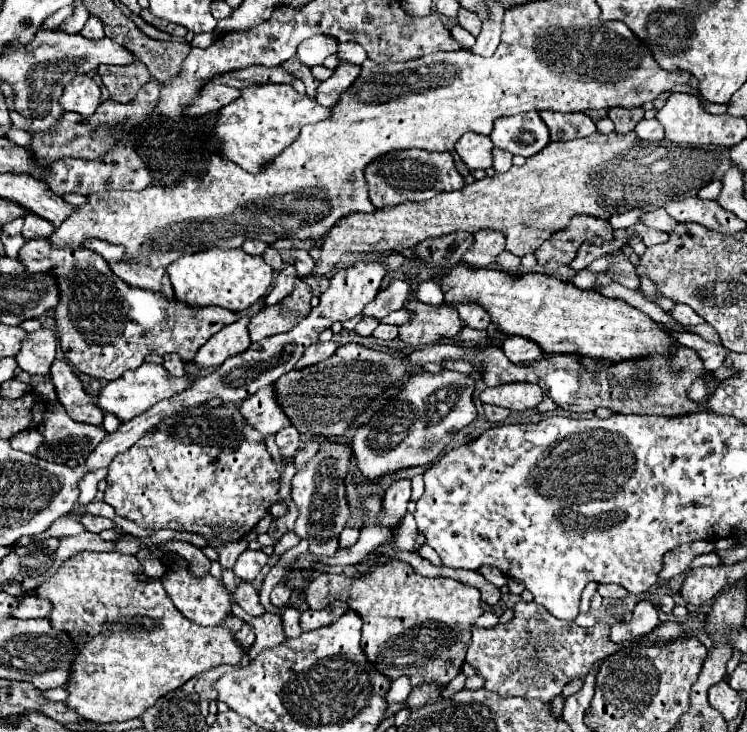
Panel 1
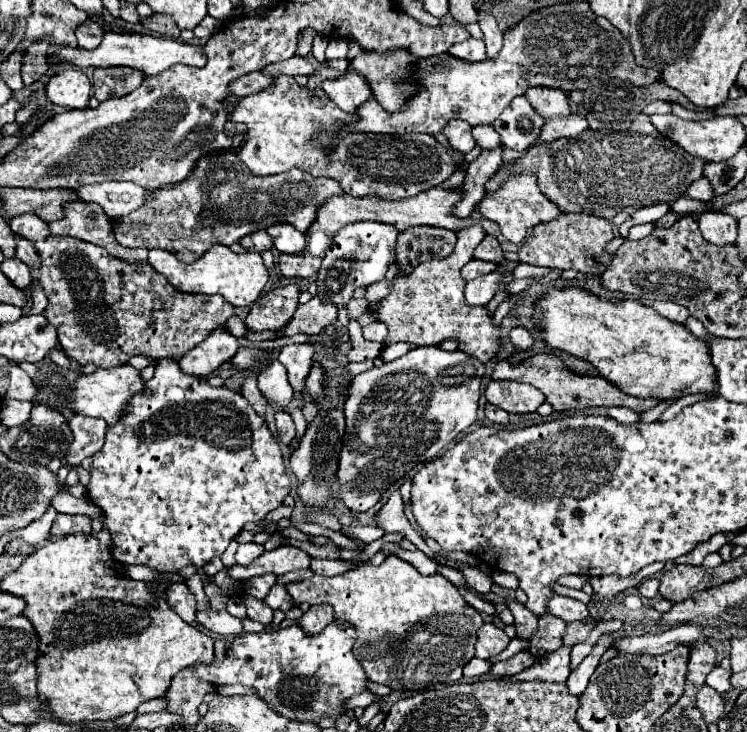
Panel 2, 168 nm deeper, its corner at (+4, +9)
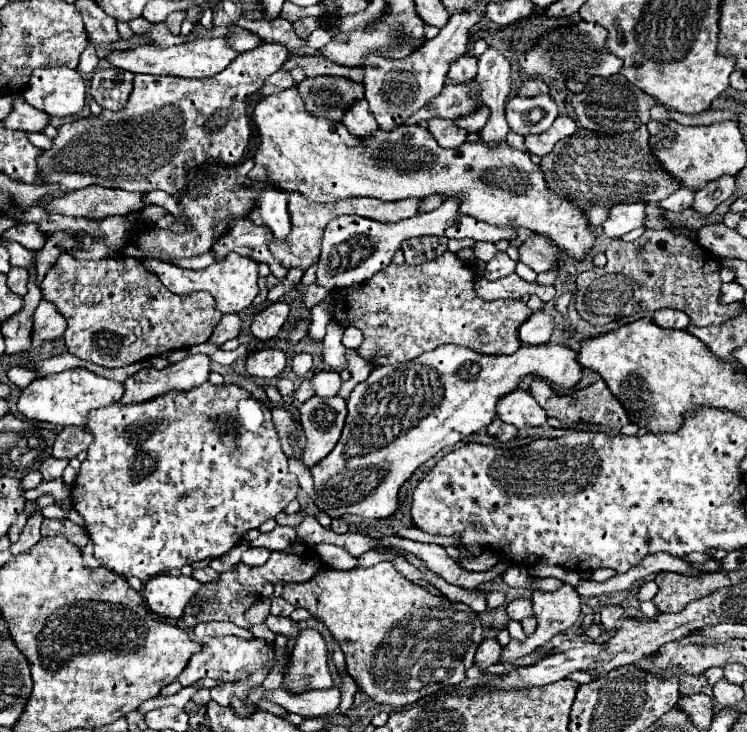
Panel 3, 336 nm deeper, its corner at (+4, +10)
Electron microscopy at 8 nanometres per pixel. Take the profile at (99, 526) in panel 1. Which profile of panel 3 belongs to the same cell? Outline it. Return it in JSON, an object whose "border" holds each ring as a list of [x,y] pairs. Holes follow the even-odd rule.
{"border":[[[64,519],[64,527],[62,527],[60,533],[62,533],[68,541],[72,541],[74,545],[78,545],[78,547],[84,547],[84,545],[90,541],[90,537],[86,535],[86,529],[80,527],[80,525],[76,525],[76,523],[72,523],[70,519]]]}

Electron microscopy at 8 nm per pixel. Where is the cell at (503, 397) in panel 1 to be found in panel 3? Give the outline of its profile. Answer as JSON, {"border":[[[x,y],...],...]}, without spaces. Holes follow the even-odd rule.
{"border":[[[516,389],[514,393],[506,393],[496,403],[498,417],[504,423],[510,423],[518,429],[526,425],[544,425],[546,423],[546,411],[538,405],[538,401],[522,389]]]}

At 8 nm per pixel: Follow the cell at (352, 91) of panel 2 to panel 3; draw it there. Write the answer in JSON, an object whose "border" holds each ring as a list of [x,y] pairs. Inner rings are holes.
{"border":[[[364,97],[356,99],[352,103],[352,107],[344,111],[342,123],[350,133],[354,133],[358,137],[364,137],[364,133],[374,133],[374,129],[378,129],[378,123],[374,121],[374,115],[370,113]]]}

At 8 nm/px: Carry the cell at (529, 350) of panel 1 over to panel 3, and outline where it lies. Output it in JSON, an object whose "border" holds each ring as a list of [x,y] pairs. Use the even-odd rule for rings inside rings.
{"border":[[[538,311],[534,315],[530,315],[520,331],[520,341],[526,345],[544,345],[550,341],[550,333],[554,327],[554,319],[552,315],[548,315],[546,311]]]}

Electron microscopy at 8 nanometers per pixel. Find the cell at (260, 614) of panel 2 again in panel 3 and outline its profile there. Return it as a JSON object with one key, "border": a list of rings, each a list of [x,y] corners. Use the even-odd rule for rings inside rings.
{"border":[[[268,615],[266,617],[266,621],[264,621],[274,633],[282,633],[282,635],[286,635],[286,637],[290,637],[290,639],[294,639],[296,635],[298,635],[298,627],[296,627],[296,623],[292,623],[292,619],[288,619],[288,617],[276,617],[276,615]]]}

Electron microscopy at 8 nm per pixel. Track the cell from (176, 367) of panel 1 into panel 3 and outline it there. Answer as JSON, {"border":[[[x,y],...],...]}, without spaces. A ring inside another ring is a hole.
{"border":[[[206,381],[190,391],[168,391],[162,397],[154,397],[150,401],[132,403],[132,405],[124,405],[118,401],[114,405],[108,405],[104,409],[96,409],[94,413],[90,413],[90,421],[86,423],[86,429],[92,431],[94,443],[88,447],[88,457],[82,461],[82,471],[78,473],[72,485],[72,505],[84,517],[86,531],[90,539],[94,541],[94,557],[98,557],[104,567],[124,577],[138,577],[142,581],[148,581],[150,577],[166,573],[170,569],[182,569],[184,565],[192,565],[204,559],[216,559],[222,553],[230,551],[236,543],[240,543],[242,535],[248,529],[260,527],[264,521],[274,519],[296,497],[300,485],[298,485],[296,475],[288,471],[286,455],[280,447],[280,439],[276,435],[270,411],[268,409],[264,411],[264,421],[258,431],[250,431],[238,421],[238,403],[248,397],[250,393],[242,387],[236,387],[236,385],[216,387]]]}

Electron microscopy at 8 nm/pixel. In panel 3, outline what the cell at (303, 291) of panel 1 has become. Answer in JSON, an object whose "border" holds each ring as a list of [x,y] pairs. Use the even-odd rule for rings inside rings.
{"border":[[[276,301],[276,303],[268,305],[264,311],[260,311],[254,317],[252,327],[250,327],[252,335],[262,339],[262,341],[270,341],[282,329],[288,313],[290,313],[290,305],[284,303],[284,301]]]}

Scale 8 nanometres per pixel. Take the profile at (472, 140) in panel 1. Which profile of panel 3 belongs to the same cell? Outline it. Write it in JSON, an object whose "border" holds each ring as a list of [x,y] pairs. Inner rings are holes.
{"border":[[[450,119],[428,121],[428,131],[436,137],[436,141],[440,141],[442,147],[448,147],[448,149],[460,147],[462,143],[466,143],[466,137],[468,137],[468,133]]]}

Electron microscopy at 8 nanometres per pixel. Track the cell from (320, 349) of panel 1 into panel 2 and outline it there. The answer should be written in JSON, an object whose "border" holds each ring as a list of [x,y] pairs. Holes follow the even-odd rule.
{"border":[[[312,344],[284,346],[284,350],[278,356],[278,360],[288,370],[288,380],[290,380],[290,386],[296,394],[300,394],[304,390],[304,380],[306,380],[310,368],[312,368],[312,356],[314,356]]]}

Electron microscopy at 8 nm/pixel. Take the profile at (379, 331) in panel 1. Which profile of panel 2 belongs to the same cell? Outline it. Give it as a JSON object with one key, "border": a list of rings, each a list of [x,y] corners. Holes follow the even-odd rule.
{"border":[[[370,322],[368,326],[362,328],[362,334],[366,340],[374,340],[374,342],[384,342],[388,330],[386,330],[386,324],[382,322]]]}

